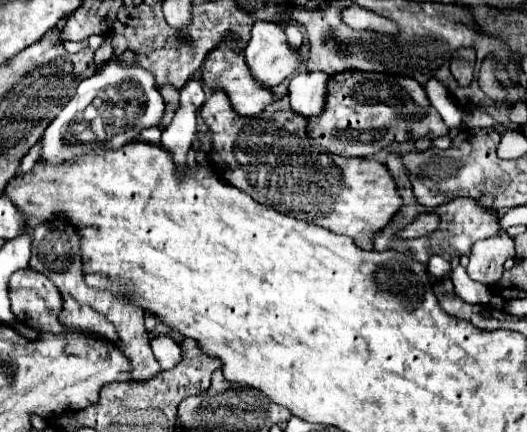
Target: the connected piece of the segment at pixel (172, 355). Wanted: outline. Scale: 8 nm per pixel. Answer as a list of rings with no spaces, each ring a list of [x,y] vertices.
[[[157,334],[151,338],[151,350],[161,366],[161,370],[171,370],[173,366],[179,364],[179,358],[181,358],[181,350],[179,350],[179,344],[167,336],[167,334]]]

